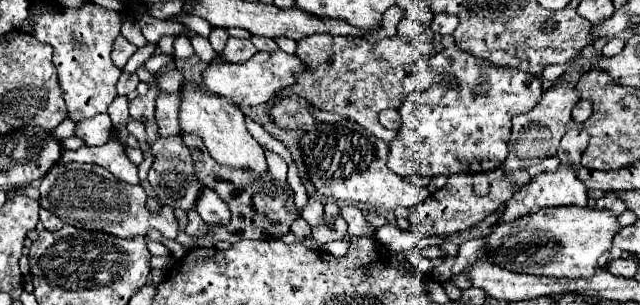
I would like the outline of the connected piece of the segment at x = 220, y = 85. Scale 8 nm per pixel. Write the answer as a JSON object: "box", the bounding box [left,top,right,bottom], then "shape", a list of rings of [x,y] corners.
{"box":[202,51,302,107],"shape":[[[284,51],[274,53],[256,53],[250,61],[234,65],[234,63],[210,63],[202,75],[202,85],[206,91],[230,99],[238,107],[252,107],[268,103],[270,97],[284,87],[290,87],[296,79],[294,75],[302,71],[302,63],[296,55],[286,55]]]}

